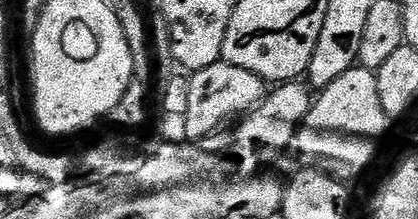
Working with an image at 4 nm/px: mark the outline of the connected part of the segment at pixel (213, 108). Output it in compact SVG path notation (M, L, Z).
M224 60L211 64L211 68L192 71L187 92L187 112L183 115L184 137L189 140L208 138L230 120L248 114L261 103L266 93L267 83L264 78L255 76L255 72L247 72L247 68L239 68Z

